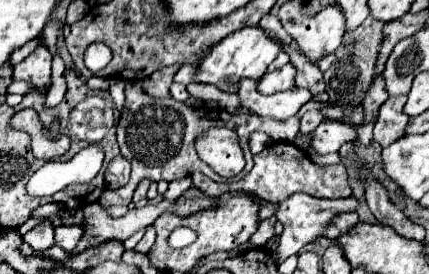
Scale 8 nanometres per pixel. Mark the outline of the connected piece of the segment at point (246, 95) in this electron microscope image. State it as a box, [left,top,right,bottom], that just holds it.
[238,78,312,120]

